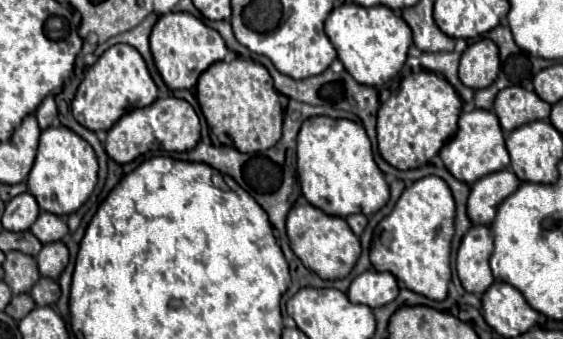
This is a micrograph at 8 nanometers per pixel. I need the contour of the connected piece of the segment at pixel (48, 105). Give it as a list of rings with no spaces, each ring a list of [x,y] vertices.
[[[46,97],[42,103],[40,103],[40,107],[36,109],[36,119],[38,119],[38,123],[40,123],[40,127],[42,129],[46,129],[46,127],[50,127],[50,123],[52,123],[52,119],[56,117],[56,113],[58,113],[58,109],[56,109],[56,101],[54,101],[54,97]]]

